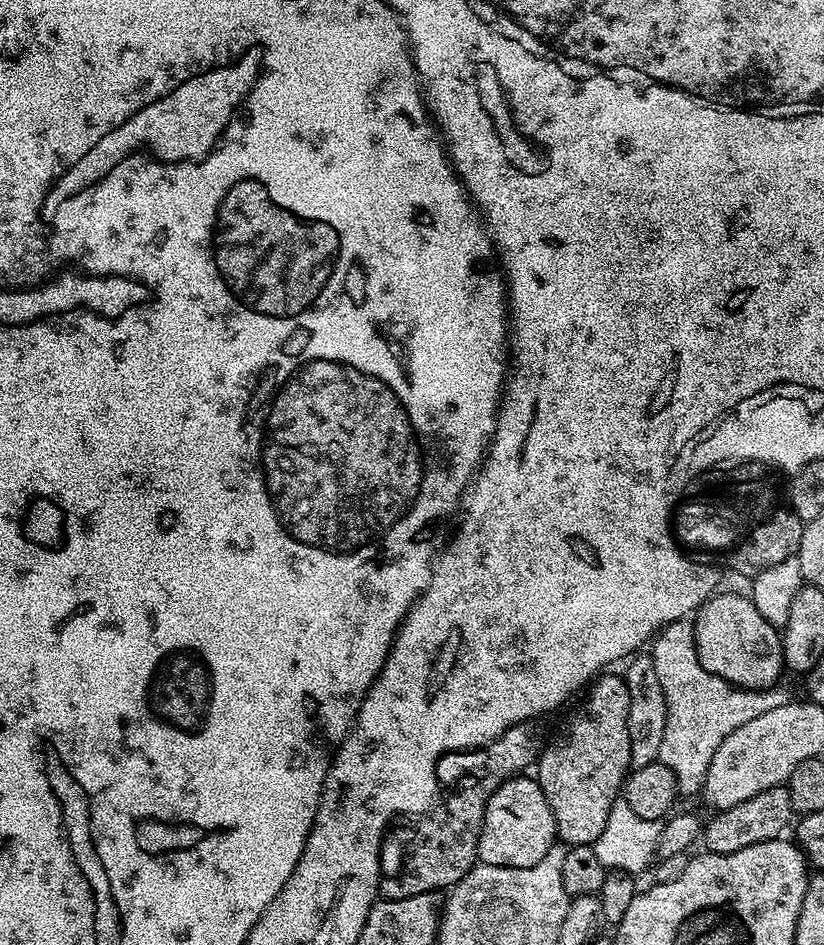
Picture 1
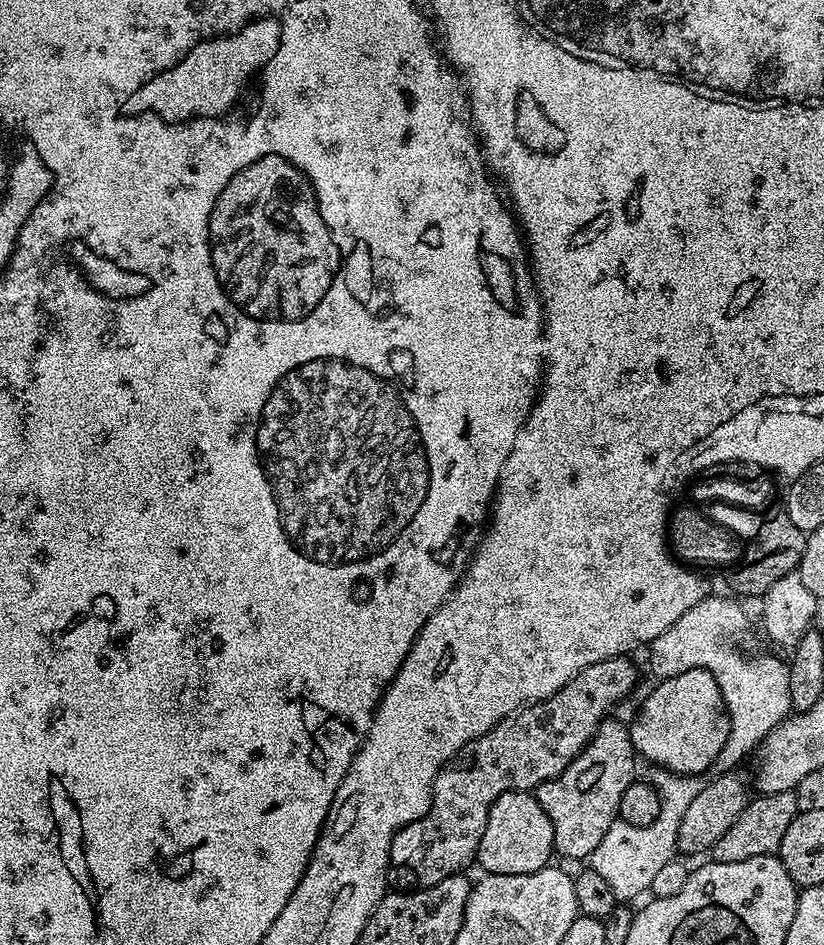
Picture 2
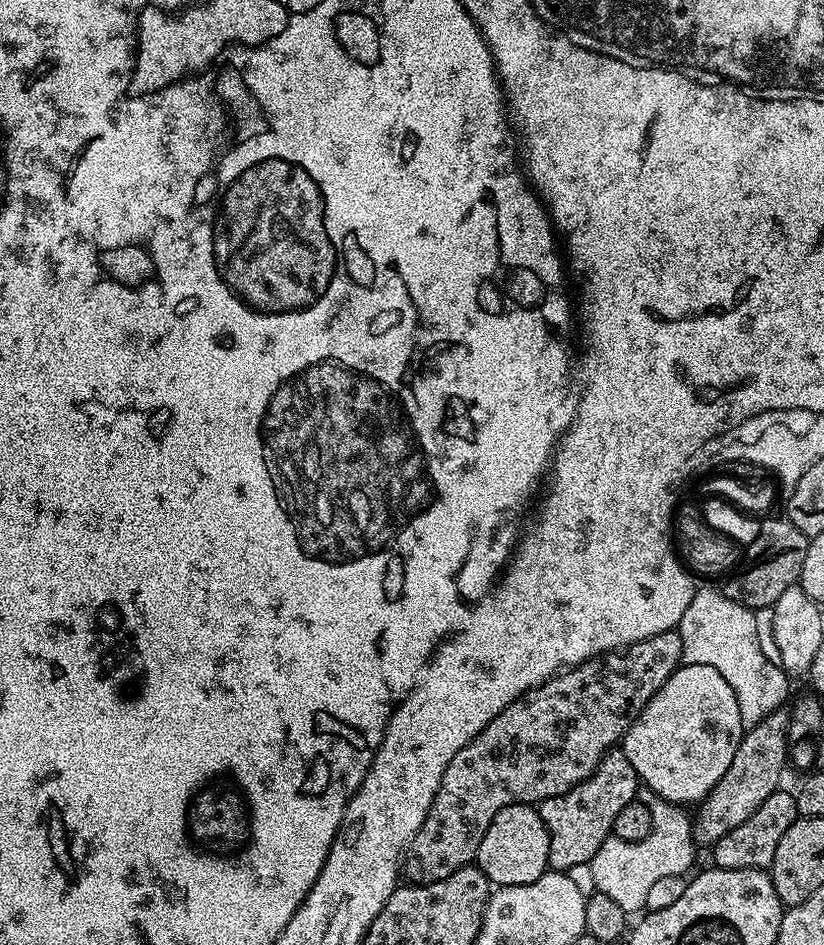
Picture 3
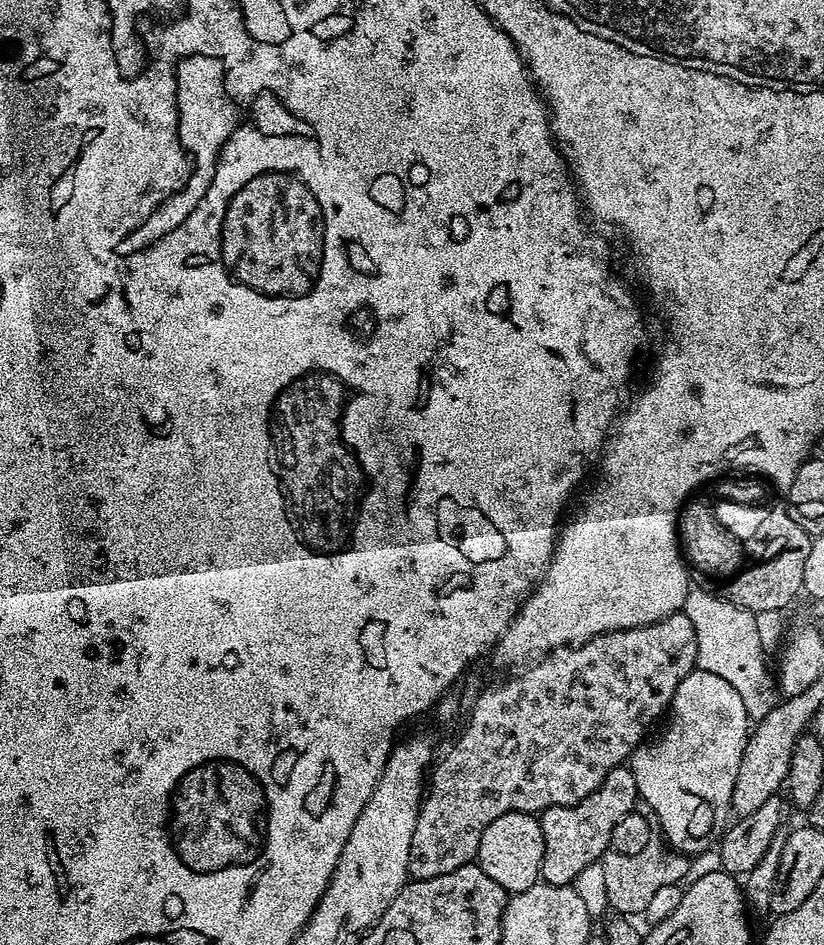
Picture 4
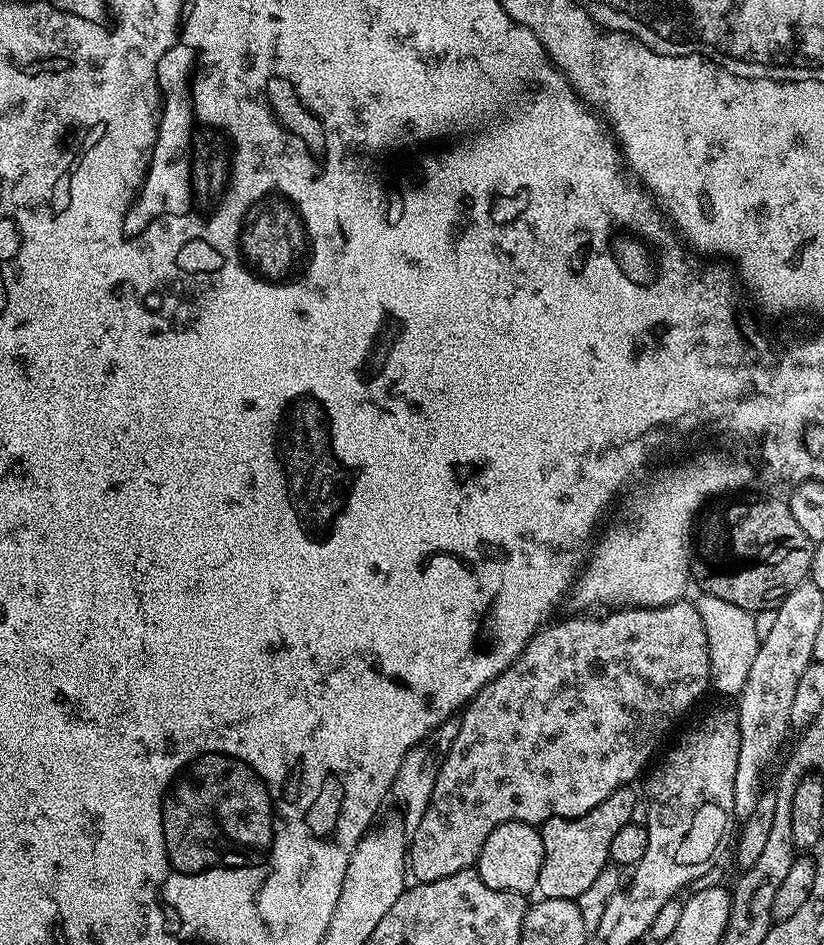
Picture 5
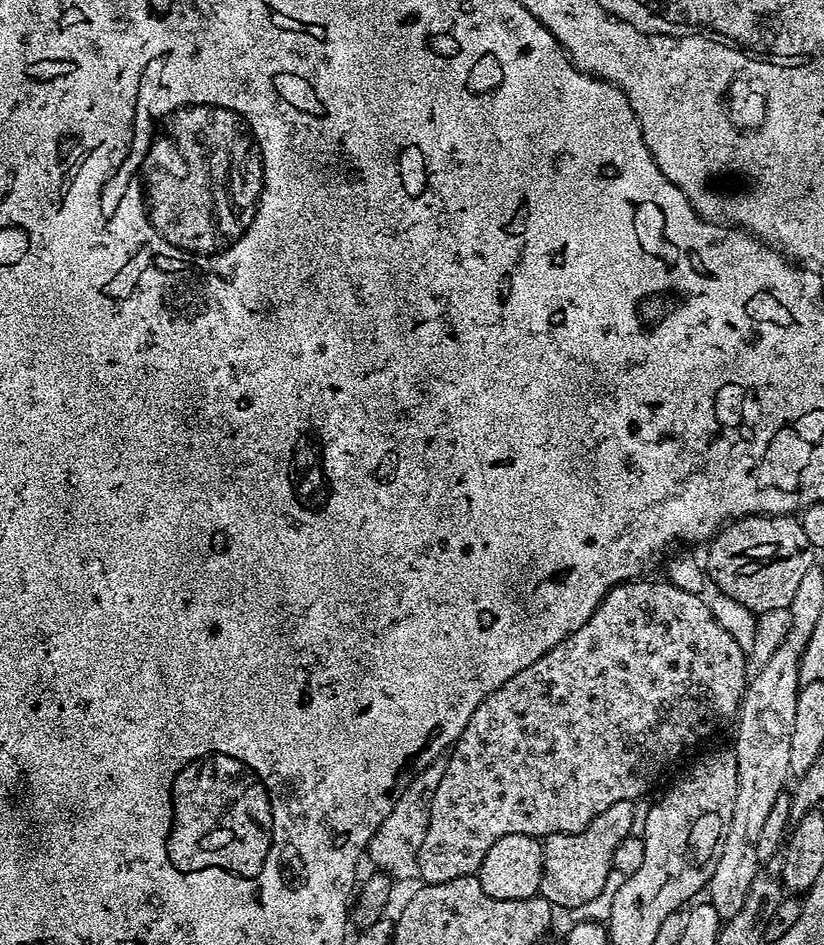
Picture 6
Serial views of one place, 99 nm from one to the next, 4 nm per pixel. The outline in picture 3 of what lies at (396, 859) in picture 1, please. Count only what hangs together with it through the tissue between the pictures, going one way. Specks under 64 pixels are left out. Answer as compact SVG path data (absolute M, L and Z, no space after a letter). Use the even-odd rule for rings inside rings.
M679 631L665 632L662 636L630 644L623 650L603 652L584 660L510 702L502 714L487 724L467 746L458 750L454 758L450 758L438 794L434 794L430 814L407 846L402 861L403 875L409 876L407 879L413 884L429 884L450 878L454 870L462 870L475 861L478 846L482 846L482 838L486 830L490 830L490 822L498 810L511 804L539 805L540 801L566 794L566 790L590 778L604 755L623 741L628 725L644 709L646 702L650 702L662 682L666 682L666 678L680 667L683 658Z

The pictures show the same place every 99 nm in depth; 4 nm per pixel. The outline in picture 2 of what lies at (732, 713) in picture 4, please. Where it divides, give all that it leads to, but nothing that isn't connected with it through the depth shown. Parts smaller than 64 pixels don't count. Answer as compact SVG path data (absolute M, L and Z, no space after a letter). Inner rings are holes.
M705 668L686 670L661 679L644 700L640 713L630 720L628 733L637 753L652 766L663 766L682 776L704 774L728 747L730 718L724 699L714 682L714 674Z

